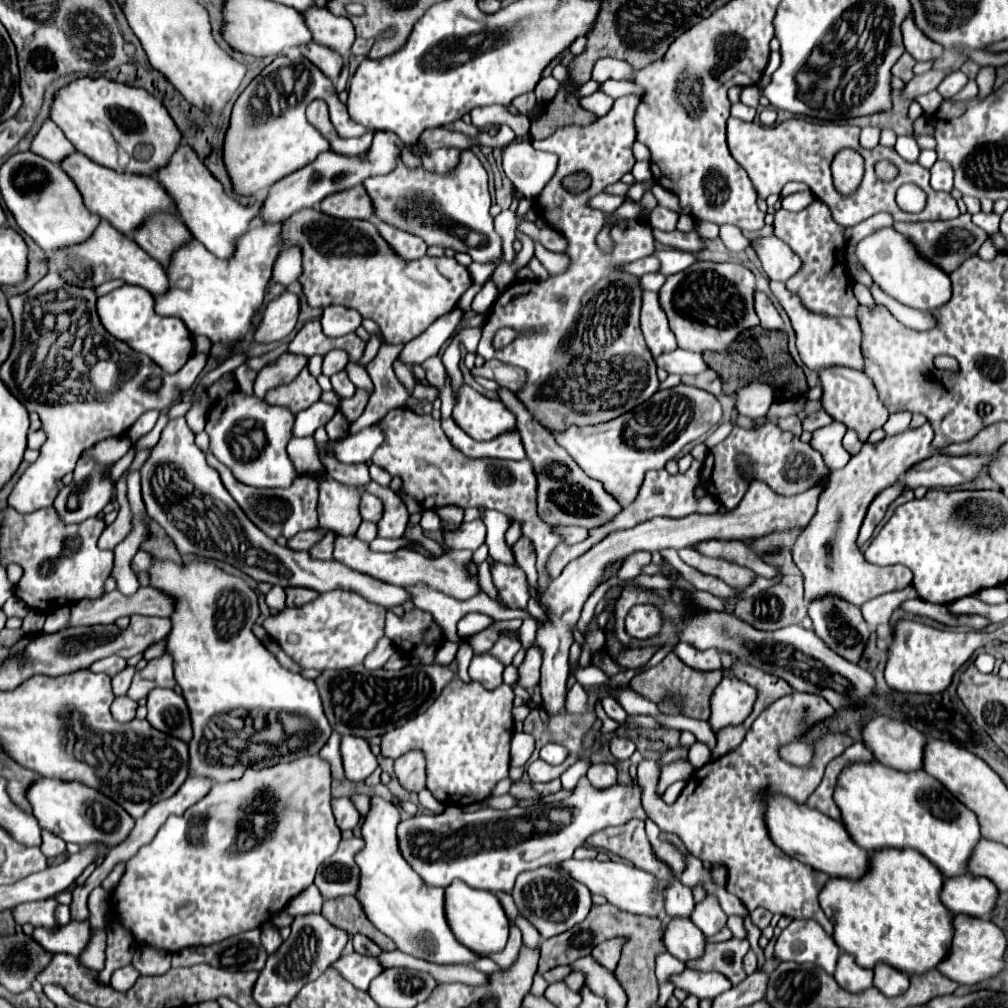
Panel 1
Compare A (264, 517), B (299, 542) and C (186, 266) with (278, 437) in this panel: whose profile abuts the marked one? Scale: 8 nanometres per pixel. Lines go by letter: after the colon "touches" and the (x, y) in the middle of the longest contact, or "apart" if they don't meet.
A: touches (246, 483)
B: apart
C: apart

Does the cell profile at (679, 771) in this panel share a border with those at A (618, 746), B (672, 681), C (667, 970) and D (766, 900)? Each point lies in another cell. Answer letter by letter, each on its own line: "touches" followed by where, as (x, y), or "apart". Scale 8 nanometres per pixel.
A: apart
B: apart
C: apart
D: touches (657, 785)

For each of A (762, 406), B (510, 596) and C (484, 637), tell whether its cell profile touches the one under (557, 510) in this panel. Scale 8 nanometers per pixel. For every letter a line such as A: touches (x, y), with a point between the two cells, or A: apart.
A: apart
B: apart
C: apart

